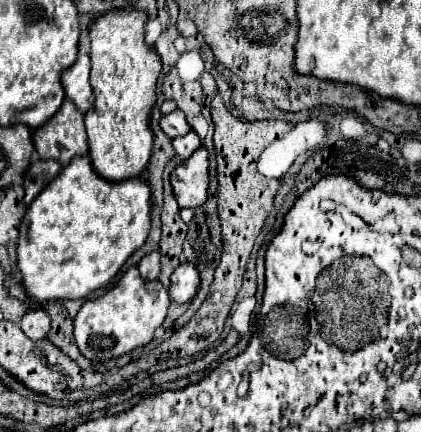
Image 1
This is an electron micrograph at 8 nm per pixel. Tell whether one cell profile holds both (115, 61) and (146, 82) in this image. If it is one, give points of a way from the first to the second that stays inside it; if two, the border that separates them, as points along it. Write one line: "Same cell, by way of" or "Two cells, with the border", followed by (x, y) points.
Same cell, by way of (117, 61), (139, 88)

